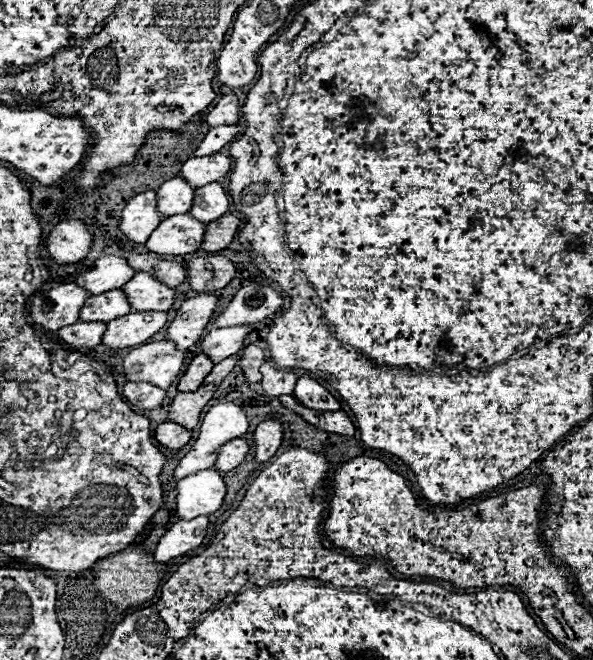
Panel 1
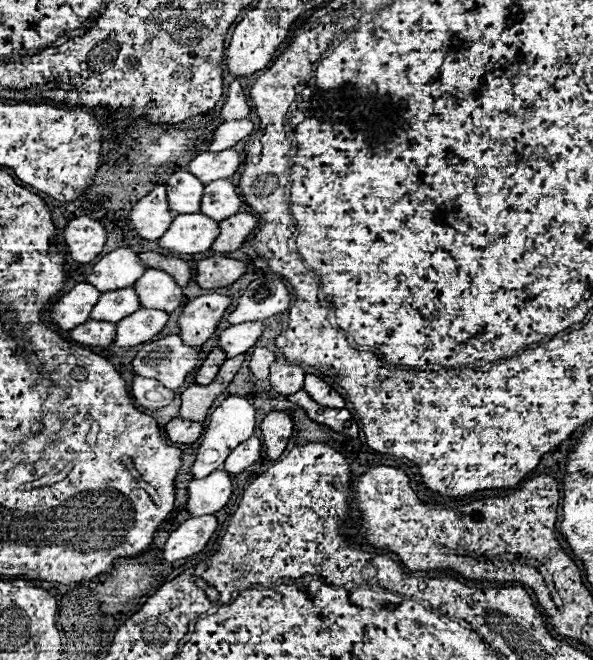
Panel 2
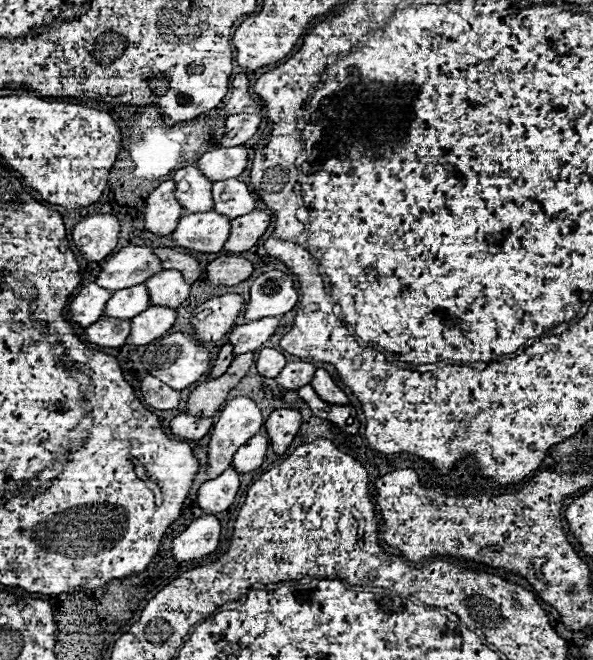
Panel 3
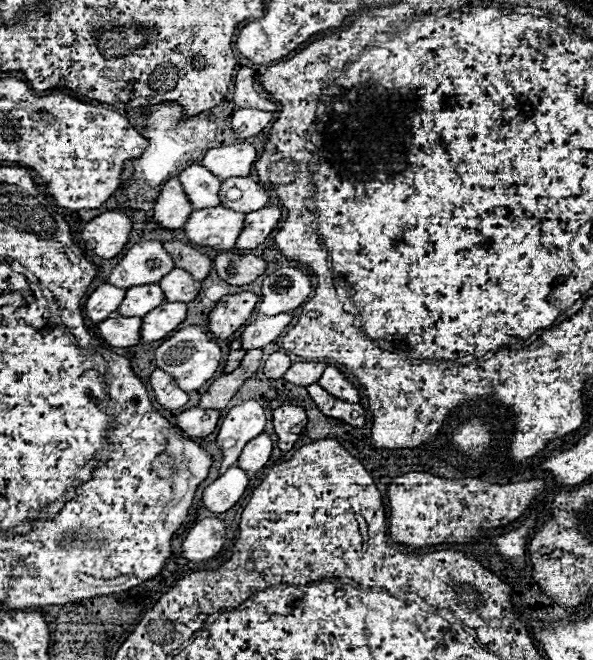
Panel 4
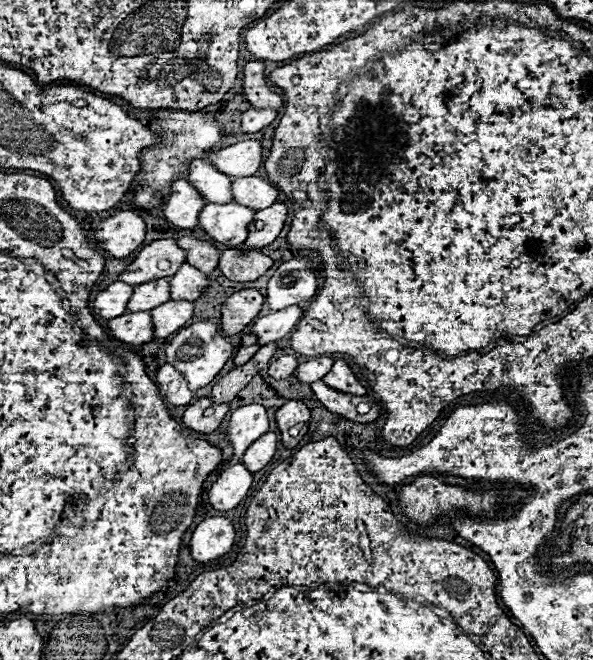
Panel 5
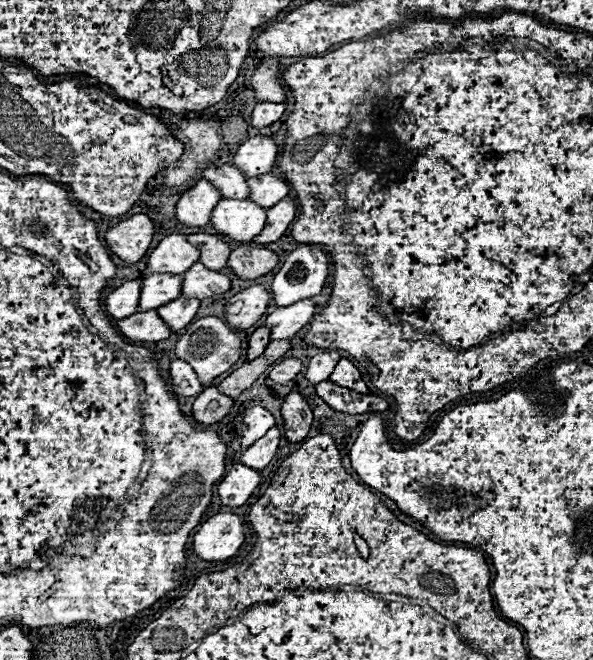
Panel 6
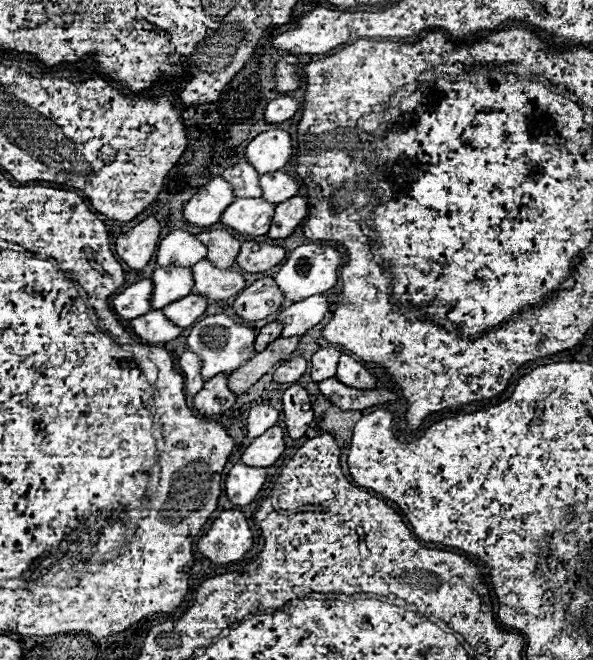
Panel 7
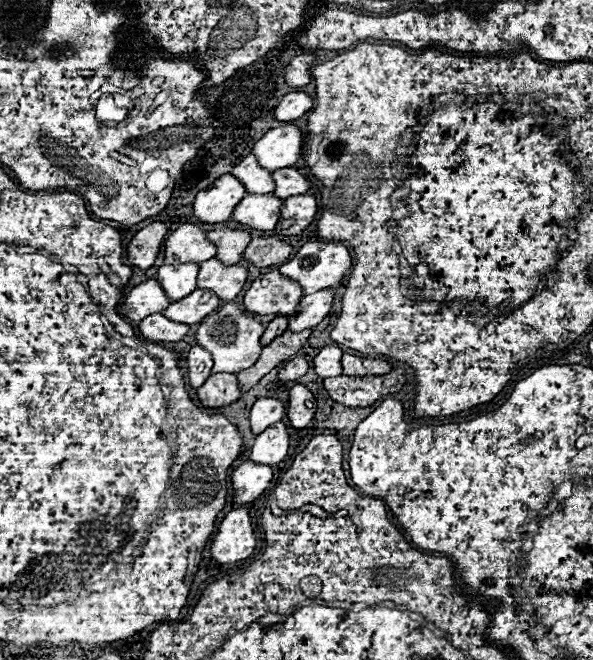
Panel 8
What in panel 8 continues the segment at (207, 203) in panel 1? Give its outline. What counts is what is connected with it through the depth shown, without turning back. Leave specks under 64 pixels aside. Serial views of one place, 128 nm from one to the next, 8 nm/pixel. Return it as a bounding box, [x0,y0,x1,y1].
[272,168,310,198]

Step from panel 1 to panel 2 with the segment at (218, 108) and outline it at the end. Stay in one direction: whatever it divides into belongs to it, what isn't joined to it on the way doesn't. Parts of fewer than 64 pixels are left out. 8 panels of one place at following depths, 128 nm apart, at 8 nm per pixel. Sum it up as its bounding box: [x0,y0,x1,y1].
[220,80,250,120]

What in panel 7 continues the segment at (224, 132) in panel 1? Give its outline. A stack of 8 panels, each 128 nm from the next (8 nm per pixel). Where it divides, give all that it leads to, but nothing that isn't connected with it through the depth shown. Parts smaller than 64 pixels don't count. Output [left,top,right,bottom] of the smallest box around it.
[264,96,300,124]

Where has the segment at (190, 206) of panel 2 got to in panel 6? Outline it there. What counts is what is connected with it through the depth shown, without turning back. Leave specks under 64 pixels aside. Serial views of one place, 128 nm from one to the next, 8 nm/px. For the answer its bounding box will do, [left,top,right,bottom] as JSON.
[202,164,250,198]

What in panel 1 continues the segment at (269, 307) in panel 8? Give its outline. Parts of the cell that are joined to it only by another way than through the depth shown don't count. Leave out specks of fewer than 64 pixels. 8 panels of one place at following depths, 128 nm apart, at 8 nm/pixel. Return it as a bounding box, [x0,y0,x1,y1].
[166,294,218,350]

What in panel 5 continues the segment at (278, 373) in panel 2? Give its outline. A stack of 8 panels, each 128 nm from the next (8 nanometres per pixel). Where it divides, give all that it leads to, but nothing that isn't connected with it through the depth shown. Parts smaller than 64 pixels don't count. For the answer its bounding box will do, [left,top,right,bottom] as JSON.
[294,356,334,384]

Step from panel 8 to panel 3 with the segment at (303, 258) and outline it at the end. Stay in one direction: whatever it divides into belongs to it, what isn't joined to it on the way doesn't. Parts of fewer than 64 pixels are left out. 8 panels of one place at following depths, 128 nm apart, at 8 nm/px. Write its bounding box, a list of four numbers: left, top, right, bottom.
[244,270,298,322]

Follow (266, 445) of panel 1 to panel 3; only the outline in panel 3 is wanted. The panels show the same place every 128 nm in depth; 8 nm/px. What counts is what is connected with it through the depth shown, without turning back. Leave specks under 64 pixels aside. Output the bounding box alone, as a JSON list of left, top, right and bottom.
[266,408,302,454]

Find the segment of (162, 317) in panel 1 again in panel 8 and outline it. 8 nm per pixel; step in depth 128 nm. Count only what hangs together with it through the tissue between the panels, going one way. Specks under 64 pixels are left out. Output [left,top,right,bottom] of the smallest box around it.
[164,290,220,324]

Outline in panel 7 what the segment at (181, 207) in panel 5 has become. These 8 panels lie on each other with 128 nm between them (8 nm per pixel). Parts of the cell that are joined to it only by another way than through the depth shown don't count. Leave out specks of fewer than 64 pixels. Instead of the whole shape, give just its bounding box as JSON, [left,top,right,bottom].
[184,176,236,226]

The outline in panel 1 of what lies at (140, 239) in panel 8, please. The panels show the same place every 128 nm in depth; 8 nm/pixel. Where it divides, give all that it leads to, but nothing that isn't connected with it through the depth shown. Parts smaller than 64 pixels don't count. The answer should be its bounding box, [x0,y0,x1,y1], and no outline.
[46,220,92,264]

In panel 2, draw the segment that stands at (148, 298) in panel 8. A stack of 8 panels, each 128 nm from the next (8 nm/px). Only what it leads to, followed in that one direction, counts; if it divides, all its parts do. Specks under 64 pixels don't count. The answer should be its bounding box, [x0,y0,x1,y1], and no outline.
[50,282,100,330]

